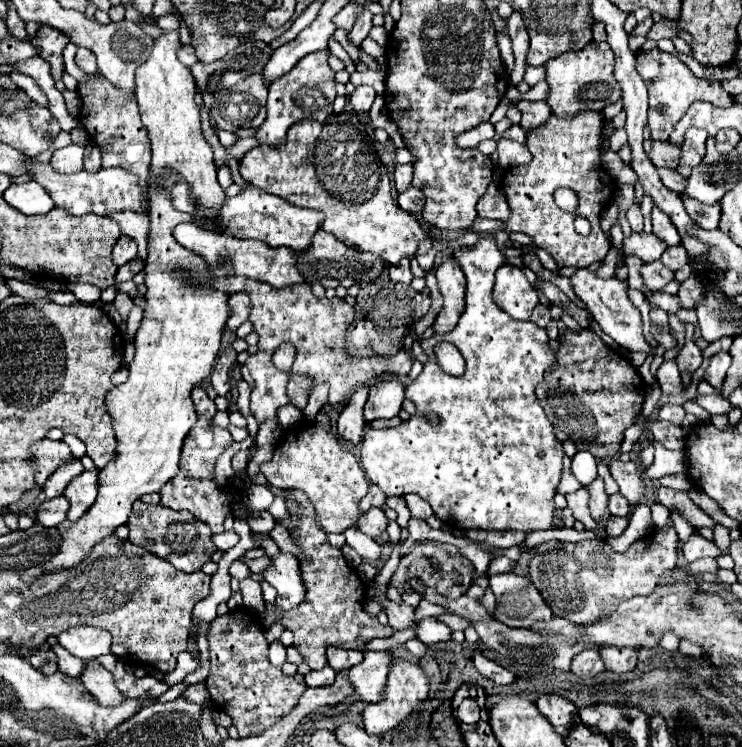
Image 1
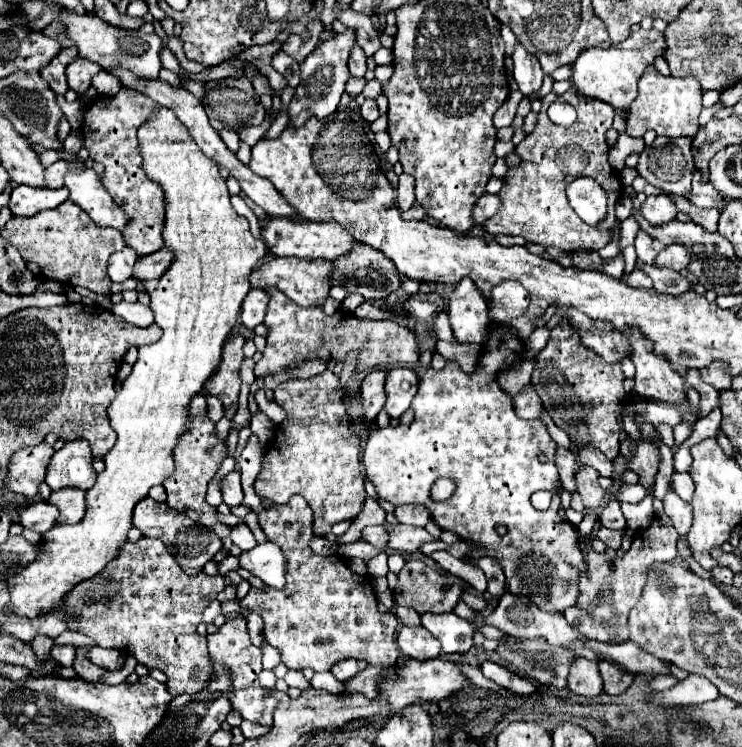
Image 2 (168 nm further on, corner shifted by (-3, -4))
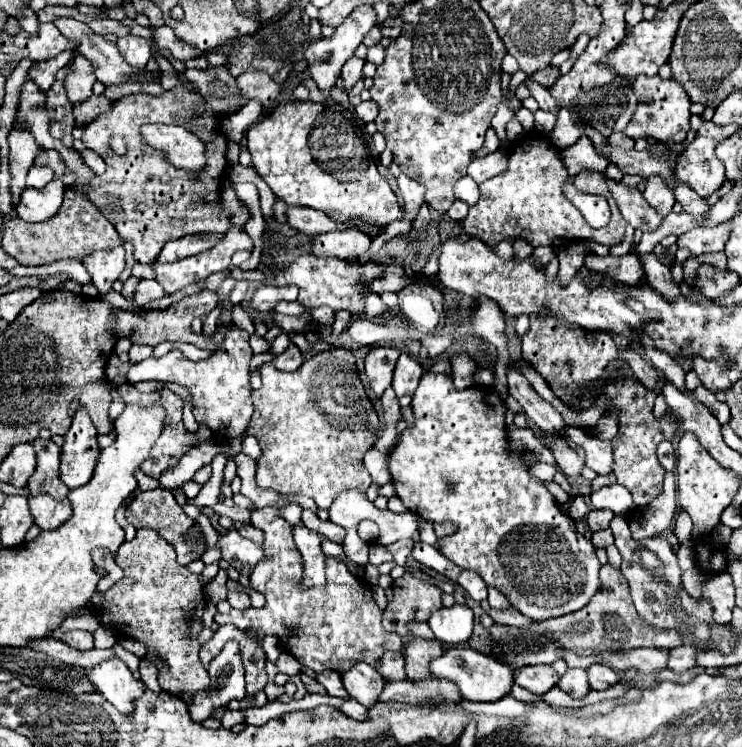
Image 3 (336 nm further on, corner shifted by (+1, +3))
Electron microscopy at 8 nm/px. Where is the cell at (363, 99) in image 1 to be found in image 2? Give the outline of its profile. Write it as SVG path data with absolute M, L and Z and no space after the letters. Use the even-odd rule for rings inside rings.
M365 100L365 104L361 106L361 116L363 116L367 122L375 122L375 120L379 118L379 110L377 110L375 100Z

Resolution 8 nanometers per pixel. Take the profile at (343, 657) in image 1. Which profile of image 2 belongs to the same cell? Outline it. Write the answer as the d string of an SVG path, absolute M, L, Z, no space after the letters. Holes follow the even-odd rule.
M349 658L349 660L337 662L331 672L333 672L333 676L335 676L339 682L347 682L347 680L351 680L351 676L357 676L363 668L367 668L367 664L365 664L363 660L353 660L353 658Z

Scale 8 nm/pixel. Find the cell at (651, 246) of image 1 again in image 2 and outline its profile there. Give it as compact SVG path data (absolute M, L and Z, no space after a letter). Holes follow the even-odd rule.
M671 244L663 252L659 252L655 264L679 272L679 270L687 268L687 264L691 264L691 256L699 256L699 252L703 252L703 248L699 248L699 244L695 244L695 248L683 248L681 244Z

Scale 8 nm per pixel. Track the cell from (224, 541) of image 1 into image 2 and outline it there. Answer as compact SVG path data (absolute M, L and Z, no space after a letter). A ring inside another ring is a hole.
M237 524L231 528L231 538L233 544L237 544L241 550L251 550L257 546L257 540L253 536L253 532L245 526L245 524Z

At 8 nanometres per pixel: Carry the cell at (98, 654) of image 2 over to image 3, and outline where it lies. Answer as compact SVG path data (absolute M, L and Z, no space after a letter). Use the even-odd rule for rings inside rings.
M117 655L91 667L91 671L87 671L87 677L93 687L123 713L131 713L135 697L139 697L143 691L143 683L133 679L129 667Z

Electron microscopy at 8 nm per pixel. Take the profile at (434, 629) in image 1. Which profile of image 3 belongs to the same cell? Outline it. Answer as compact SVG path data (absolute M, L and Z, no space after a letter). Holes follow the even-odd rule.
M467 605L441 607L429 619L429 627L441 643L459 645L469 641L473 633L473 611Z

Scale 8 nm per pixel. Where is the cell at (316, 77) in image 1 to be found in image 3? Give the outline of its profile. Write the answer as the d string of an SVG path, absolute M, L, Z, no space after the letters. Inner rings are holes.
M363 7L357 9L355 13L351 13L339 27L335 27L335 33L331 37L323 37L315 43L311 43L305 51L305 61L307 61L307 71L311 75L311 79L317 83L317 87L321 89L323 95L329 95L335 81L341 75L341 67L345 65L347 59L351 59L355 55L355 49L361 45L363 37L367 35L367 31L375 25L375 11L373 7Z

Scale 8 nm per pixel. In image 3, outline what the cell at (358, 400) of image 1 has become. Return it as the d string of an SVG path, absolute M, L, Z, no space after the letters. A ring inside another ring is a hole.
M375 347L365 357L365 375L375 395L383 395L383 391L391 385L397 357L399 357L399 351L389 347Z

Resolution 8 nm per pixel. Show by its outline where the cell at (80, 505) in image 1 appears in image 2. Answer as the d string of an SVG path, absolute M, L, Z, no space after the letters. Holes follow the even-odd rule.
M63 488L59 492L51 492L47 502L59 508L57 524L79 524L79 520L85 516L85 492L83 490Z

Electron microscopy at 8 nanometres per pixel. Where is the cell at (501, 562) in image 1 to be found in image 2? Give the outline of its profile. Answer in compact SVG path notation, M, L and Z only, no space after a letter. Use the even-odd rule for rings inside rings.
M481 558L477 562L477 566L487 576L487 582L489 582L489 588L487 590L489 590L489 594L493 598L501 598L505 594L505 576L503 576L503 570L501 570L499 562L493 560L493 558Z

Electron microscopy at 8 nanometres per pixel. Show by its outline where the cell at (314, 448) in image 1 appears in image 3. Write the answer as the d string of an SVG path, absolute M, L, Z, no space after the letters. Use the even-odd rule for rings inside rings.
M331 347L317 353L311 361L305 361L293 373L279 371L271 363L265 363L261 367L261 381L261 389L253 391L255 413L247 431L259 441L263 451L257 461L257 485L261 489L273 489L279 495L307 495L319 509L329 509L343 491L357 489L365 493L371 477L363 467L363 453L373 447L381 423L359 379L355 357L345 349Z

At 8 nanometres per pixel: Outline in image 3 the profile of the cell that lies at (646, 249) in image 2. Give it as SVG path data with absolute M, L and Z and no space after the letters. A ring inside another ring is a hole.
M651 251L651 253L643 253L641 255L641 261L645 265L645 273L647 273L647 283L653 283L655 289L667 293L669 297L679 297L681 291L679 291L679 285L673 283L671 279L671 273L669 273L669 267L665 263L659 261L659 257Z

